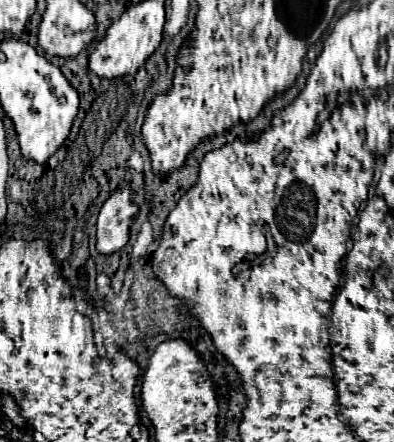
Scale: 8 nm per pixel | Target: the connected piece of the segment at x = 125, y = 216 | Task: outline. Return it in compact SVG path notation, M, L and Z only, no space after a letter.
M122 182L110 198L104 202L98 214L98 242L96 250L100 254L112 254L126 246L130 238L130 226L138 214L138 206L132 200L132 186L130 182Z

